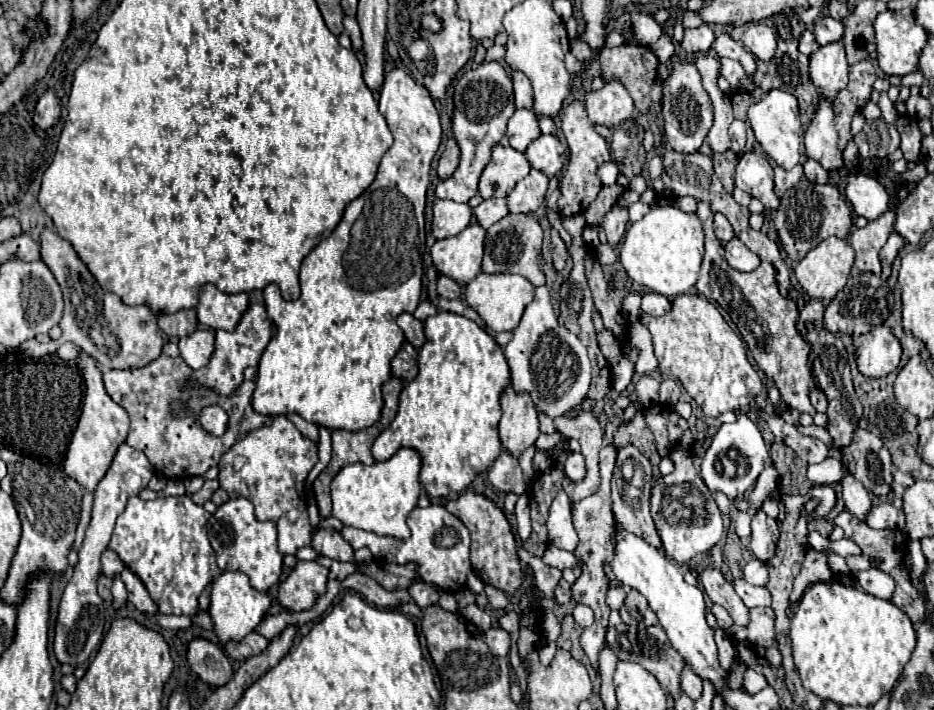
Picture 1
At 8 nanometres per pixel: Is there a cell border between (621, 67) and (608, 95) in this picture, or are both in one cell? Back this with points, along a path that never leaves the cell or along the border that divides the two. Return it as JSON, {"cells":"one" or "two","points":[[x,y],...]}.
{"cells":"two","points":[[605,80],[610,80],[612,77],[620,79],[634,100],[634,105],[638,111]]}

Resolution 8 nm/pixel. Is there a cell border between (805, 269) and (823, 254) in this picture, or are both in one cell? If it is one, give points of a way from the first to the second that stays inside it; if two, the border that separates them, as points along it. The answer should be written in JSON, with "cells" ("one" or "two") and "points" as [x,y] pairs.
{"cells":"one","points":[[811,262]]}

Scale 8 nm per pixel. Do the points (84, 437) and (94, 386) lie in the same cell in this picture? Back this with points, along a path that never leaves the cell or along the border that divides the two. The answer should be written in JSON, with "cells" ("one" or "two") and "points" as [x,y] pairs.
{"cells":"one","points":[[86,430]]}

